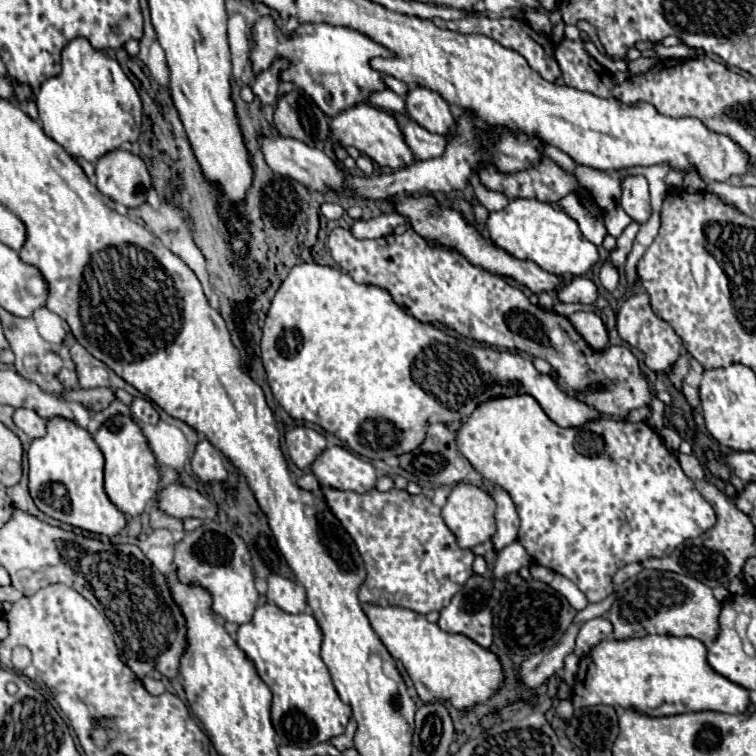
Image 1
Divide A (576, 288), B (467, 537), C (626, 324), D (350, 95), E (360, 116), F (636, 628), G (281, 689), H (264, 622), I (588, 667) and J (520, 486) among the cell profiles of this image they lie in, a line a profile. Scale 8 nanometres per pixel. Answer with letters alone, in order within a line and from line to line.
A
B
C
D
E
F
G H
I
J

